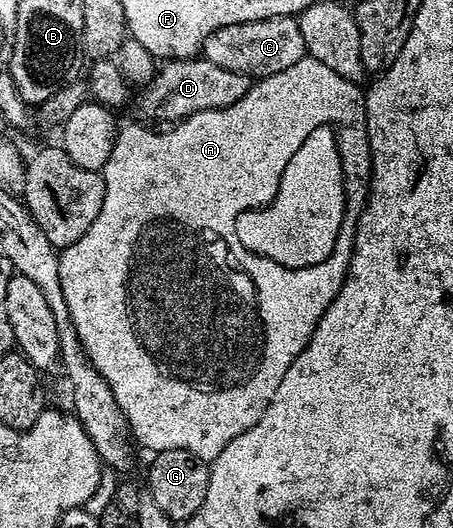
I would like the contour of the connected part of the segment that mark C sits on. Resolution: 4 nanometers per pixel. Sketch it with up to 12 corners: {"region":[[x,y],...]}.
{"region":[[294,16],[228,24],[202,54],[251,80],[307,57]]}

